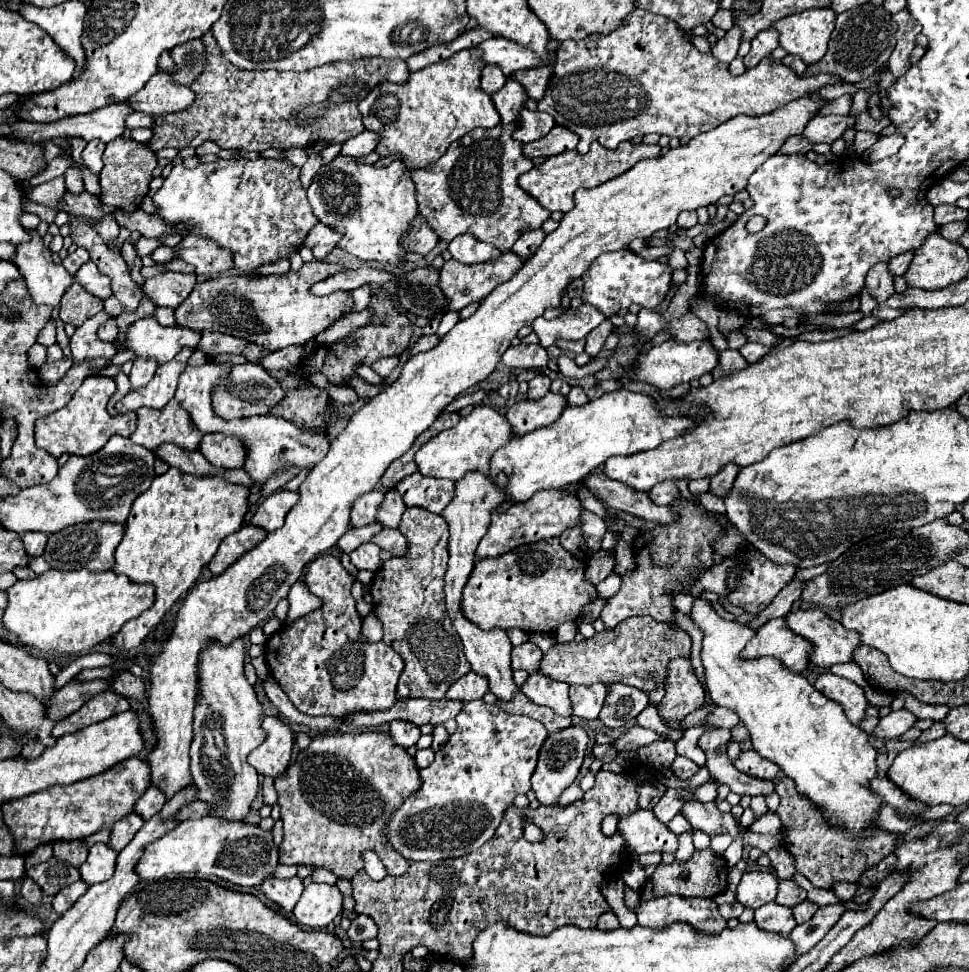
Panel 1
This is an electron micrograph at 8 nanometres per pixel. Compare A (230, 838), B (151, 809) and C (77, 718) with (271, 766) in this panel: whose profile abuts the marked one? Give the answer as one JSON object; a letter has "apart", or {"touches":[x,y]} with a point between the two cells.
{"A":"apart","B":"apart","C":"apart"}

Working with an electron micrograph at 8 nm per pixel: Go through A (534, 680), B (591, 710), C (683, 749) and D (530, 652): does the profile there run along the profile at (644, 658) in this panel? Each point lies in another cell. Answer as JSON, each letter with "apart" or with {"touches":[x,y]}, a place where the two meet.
{"A":{"touches":[554,679]},"B":{"touches":[588,685]},"C":"apart","D":{"touches":[539,662]}}

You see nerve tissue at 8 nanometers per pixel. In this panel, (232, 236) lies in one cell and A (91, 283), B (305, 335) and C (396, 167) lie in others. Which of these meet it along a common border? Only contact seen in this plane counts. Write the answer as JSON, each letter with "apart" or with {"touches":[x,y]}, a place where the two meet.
{"A":"apart","B":{"touches":[242,274]},"C":{"touches":[311,206]}}

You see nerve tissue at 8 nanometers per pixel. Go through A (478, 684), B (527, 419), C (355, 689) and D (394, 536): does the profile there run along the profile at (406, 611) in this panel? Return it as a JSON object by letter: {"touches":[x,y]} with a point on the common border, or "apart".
{"A":{"touches":[455,681]},"B":"apart","C":{"touches":[401,660]},"D":{"touches":[407,543]}}

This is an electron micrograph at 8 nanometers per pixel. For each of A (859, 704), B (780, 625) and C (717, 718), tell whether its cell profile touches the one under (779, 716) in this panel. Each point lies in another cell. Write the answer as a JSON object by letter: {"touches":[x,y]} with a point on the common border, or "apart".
{"A":{"touches":[835,702]},"B":{"touches":[766,656]},"C":{"touches":[730,710]}}

